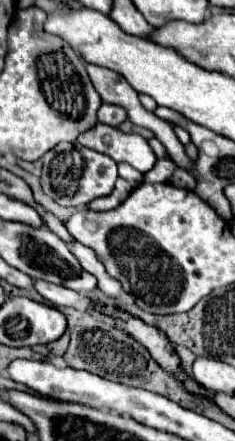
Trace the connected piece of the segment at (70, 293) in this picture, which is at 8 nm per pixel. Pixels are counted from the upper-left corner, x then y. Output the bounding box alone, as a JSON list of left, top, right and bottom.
[34,280,82,306]

